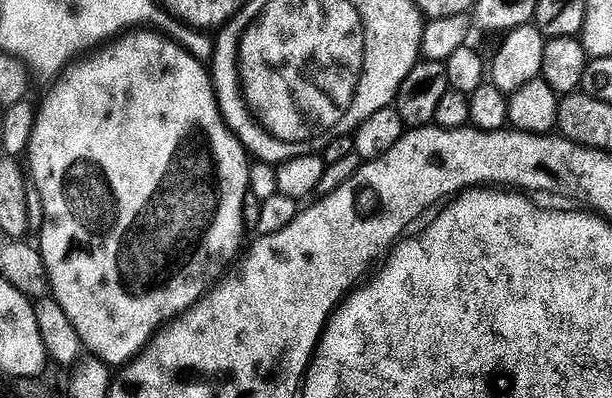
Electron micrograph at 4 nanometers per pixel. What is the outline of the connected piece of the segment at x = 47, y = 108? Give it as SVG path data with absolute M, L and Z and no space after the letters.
M128 32L116 41L113 41L107 48L100 48L95 51L87 60L79 61L77 64L70 66L59 78L51 83L52 91L44 98L40 110L35 111L36 122L32 125L32 138L28 142L26 151L26 159L28 158L28 166L26 162L26 170L30 175L31 185L38 192L38 196L42 200L42 208L44 209L44 217L46 224L38 231L38 249L44 257L46 264L46 272L48 273L48 284L50 287L51 297L56 299L56 303L62 308L62 312L66 312L66 316L70 316L70 324L74 324L74 332L78 332L80 343L83 344L85 351L91 357L98 358L109 368L123 368L127 366L137 355L143 353L147 349L149 342L156 337L169 323L176 321L180 315L188 311L193 304L200 301L217 282L221 281L229 273L232 261L241 253L240 241L244 238L244 197L249 197L249 169L250 160L246 155L243 146L229 129L224 119L221 118L220 109L217 106L216 92L213 89L213 80L209 71L206 69L199 57L195 54L188 53L179 43L173 42L171 38L163 36L158 32Z

